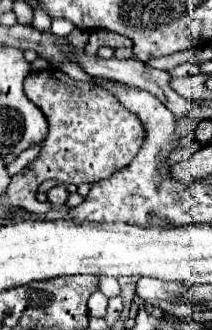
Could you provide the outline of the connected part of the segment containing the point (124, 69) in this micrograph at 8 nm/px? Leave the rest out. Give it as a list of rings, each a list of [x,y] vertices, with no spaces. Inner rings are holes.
[[[83,53],[83,59],[87,59],[87,71],[95,71],[95,75],[105,75],[107,79],[119,79],[123,83],[131,83],[135,87],[143,87],[151,91],[169,111],[175,113],[177,119],[189,115],[189,101],[177,95],[169,85],[169,73],[161,69],[153,69],[145,65],[139,59],[99,59],[89,57]]]

